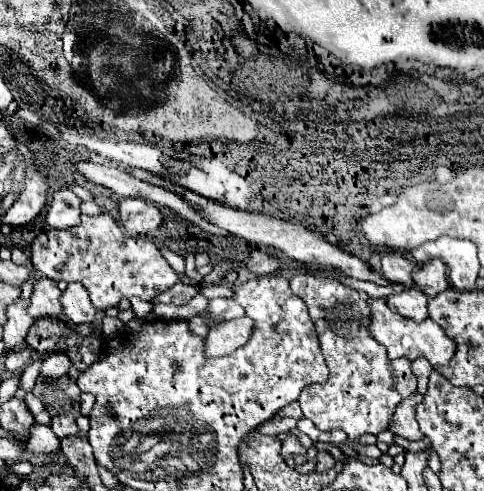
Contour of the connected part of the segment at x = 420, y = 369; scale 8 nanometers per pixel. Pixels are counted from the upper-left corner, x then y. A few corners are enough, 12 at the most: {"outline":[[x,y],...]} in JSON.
{"outline":[[424,357],[412,361],[412,371],[418,377],[418,393],[428,389],[432,365]]}

